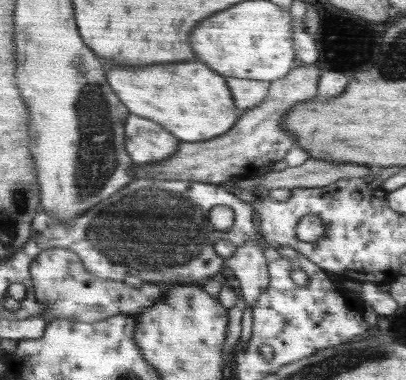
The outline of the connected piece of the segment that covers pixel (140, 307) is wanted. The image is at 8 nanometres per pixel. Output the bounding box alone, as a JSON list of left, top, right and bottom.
[30,249,168,323]

